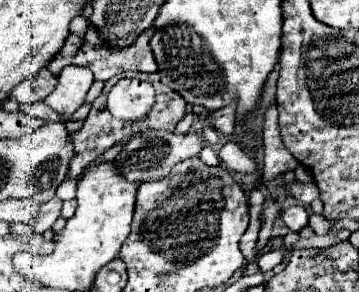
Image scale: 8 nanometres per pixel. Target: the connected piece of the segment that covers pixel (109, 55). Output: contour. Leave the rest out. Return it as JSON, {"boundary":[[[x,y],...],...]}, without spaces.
{"boundary":[[[87,26],[87,32],[83,36],[83,44],[79,48],[79,52],[73,56],[73,64],[77,66],[85,66],[93,72],[95,80],[109,80],[111,76],[119,74],[119,72],[125,72],[125,70],[135,70],[135,72],[157,72],[157,62],[155,62],[155,56],[151,52],[151,46],[149,46],[149,40],[151,36],[155,34],[155,28],[147,28],[143,34],[139,34],[135,38],[135,42],[127,48],[119,48],[119,50],[113,50],[113,46],[109,42],[105,42],[105,38],[101,36],[101,32],[95,28],[95,26]]]}

